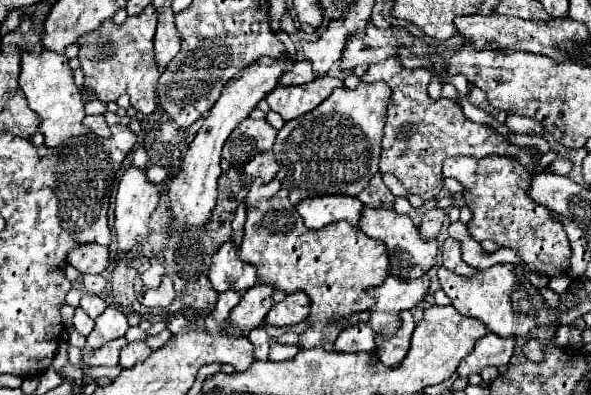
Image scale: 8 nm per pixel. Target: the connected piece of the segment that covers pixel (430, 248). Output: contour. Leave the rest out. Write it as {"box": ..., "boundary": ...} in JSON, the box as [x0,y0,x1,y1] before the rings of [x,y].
{"box":[359,206,437,280],"boundary":[[[363,206],[361,212],[361,222],[359,228],[377,240],[383,240],[387,244],[389,250],[389,262],[391,262],[391,274],[403,278],[403,280],[411,280],[411,278],[419,278],[425,272],[429,272],[431,266],[435,266],[437,262],[437,240],[423,240],[419,236],[419,228],[413,224],[413,220],[405,214],[397,214],[393,208],[369,208]]]}

